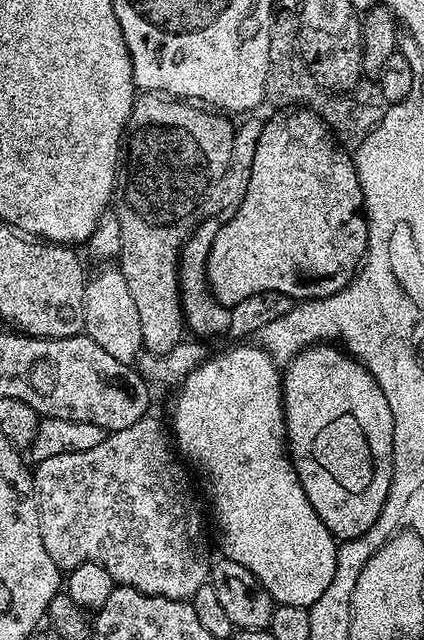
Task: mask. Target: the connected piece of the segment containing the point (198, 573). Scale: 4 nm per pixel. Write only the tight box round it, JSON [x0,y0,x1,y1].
[34,414,214,601]

